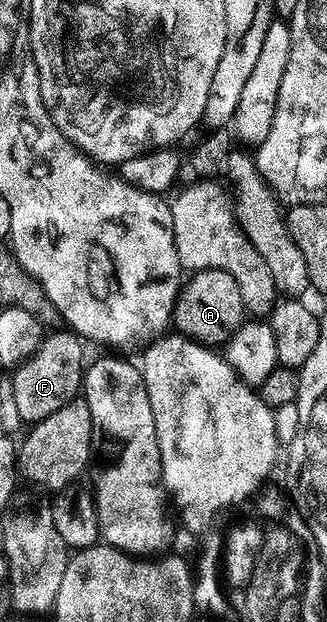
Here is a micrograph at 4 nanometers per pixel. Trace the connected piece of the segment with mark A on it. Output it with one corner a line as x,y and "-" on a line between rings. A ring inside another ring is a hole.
199,269
191,277
194,278
187,285
185,282
178,294
178,301
174,304
173,324
185,336
193,337
207,347
225,346
248,317
240,287
236,279
228,275
228,271
219,269

